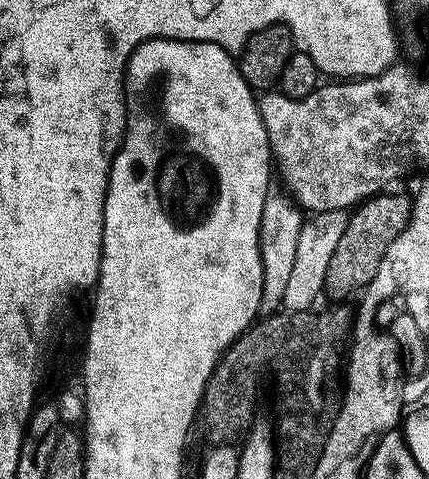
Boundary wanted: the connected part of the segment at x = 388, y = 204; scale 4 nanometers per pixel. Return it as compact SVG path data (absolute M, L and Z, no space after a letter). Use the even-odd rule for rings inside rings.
M380 192L368 197L362 204L354 207L348 217L347 226L343 229L341 240L337 240L337 248L333 248L333 257L329 259L329 268L325 276L325 290L329 295L343 300L346 294L362 291L377 276L377 268L381 268L381 260L393 244L393 240L407 227L411 219L412 199L403 194L387 194Z

